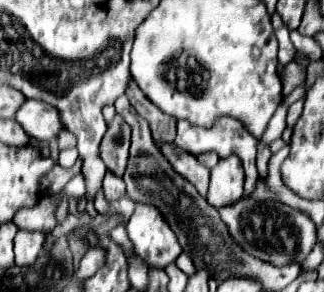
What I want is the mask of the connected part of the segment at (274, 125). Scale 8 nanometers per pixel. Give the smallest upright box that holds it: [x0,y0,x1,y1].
[261,105,287,145]

